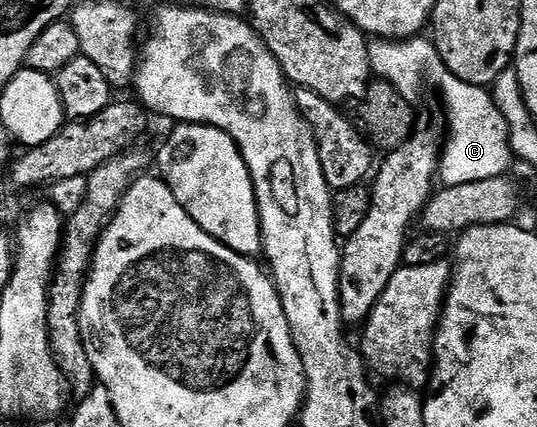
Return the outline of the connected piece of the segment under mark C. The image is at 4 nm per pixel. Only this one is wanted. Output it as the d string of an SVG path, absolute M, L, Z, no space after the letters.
M417 36L397 40L372 38L368 44L370 68L381 82L389 82L403 98L416 100L424 82L429 82L440 93L444 110L448 113L448 142L443 143L438 159L438 178L444 186L474 184L474 180L503 178L509 173L514 155L508 139L508 125L496 107L495 97L485 87L458 80L438 56L438 48L431 37Z

